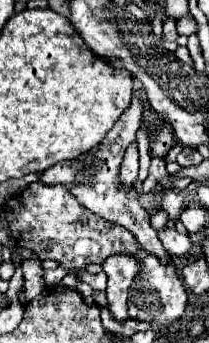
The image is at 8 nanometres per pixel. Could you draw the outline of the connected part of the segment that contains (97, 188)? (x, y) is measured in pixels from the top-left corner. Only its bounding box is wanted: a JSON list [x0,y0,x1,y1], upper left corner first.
[41,93,171,263]

